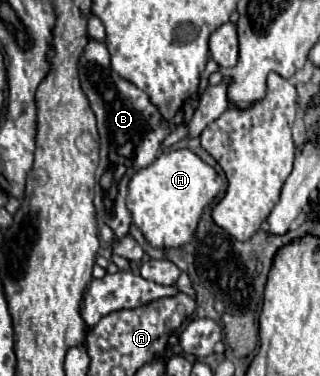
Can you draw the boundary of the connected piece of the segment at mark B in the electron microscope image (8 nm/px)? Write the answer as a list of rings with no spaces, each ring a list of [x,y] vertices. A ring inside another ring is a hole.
[[[88,37],[88,43],[78,59],[78,75],[82,91],[90,99],[90,107],[98,121],[100,131],[100,165],[96,169],[96,187],[94,187],[94,207],[106,225],[116,233],[116,239],[128,233],[132,223],[130,211],[126,209],[126,193],[130,177],[138,169],[150,165],[160,151],[160,143],[168,135],[168,127],[162,123],[160,111],[150,103],[148,95],[134,87],[130,81],[124,81],[118,73],[110,71],[110,53],[102,41]]]

